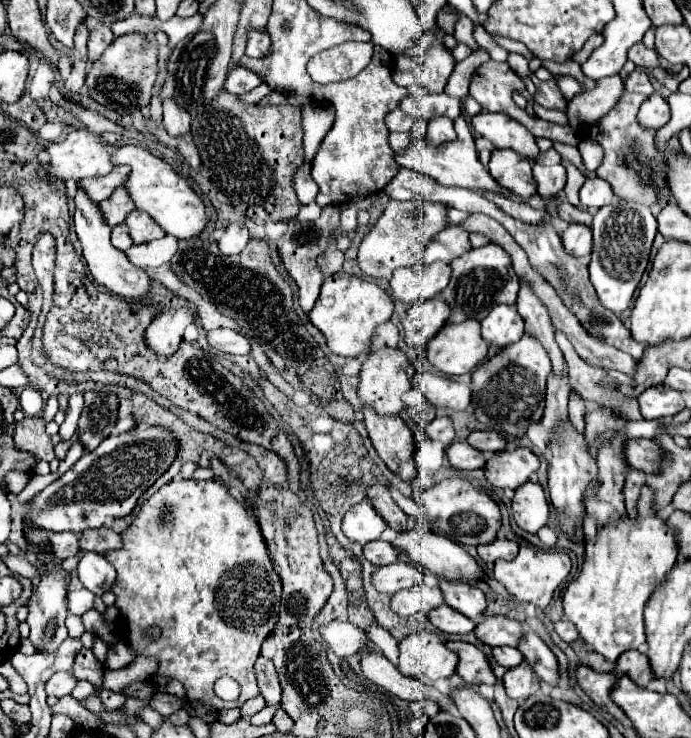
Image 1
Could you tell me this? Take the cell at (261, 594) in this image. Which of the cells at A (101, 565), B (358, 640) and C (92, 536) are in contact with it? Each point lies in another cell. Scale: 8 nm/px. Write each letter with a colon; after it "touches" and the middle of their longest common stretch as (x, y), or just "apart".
A: touches (114, 569)
B: apart
C: touches (118, 548)

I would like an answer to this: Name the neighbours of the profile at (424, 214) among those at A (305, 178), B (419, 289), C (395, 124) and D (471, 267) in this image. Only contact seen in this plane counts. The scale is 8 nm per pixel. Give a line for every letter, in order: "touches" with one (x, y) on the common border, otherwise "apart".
A: apart
B: touches (402, 266)
C: apart
D: apart

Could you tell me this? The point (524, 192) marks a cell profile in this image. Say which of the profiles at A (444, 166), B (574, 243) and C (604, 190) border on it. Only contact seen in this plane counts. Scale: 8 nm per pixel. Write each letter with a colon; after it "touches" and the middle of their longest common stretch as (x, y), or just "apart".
A: touches (498, 182)
B: apart
C: apart

